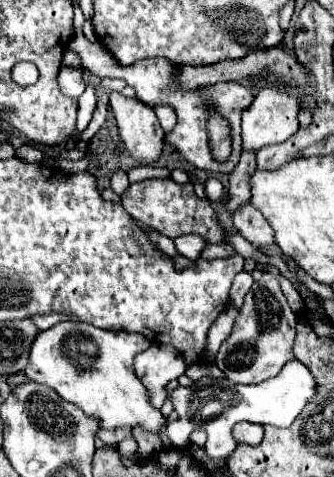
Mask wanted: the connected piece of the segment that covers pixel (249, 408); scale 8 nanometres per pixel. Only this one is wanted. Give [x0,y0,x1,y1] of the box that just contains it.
[167,361,317,459]

